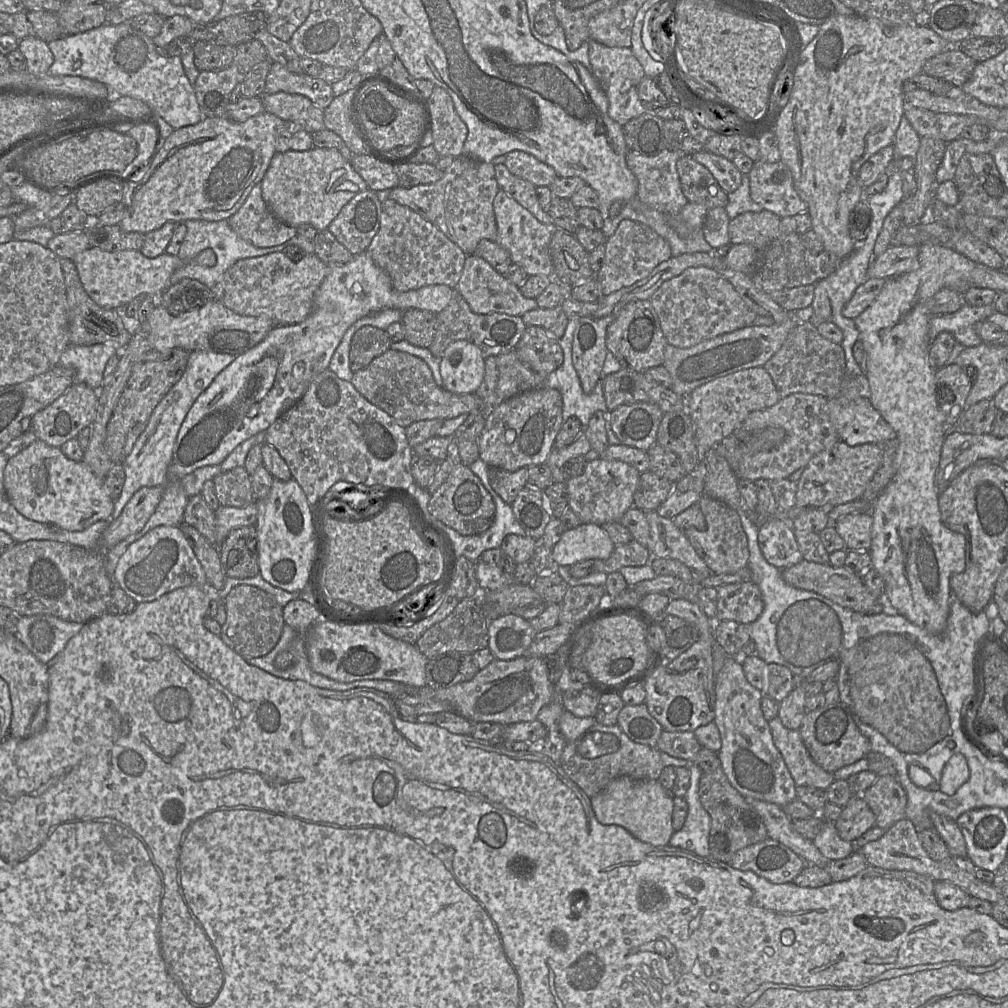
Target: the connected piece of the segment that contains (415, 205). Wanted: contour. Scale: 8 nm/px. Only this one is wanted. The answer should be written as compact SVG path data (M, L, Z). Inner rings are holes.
M467 156L456 157L444 170L440 180L410 188L390 190L389 199L410 208L438 227L466 255L473 254L482 239L496 241L497 224L493 200L499 191L492 162L482 162Z

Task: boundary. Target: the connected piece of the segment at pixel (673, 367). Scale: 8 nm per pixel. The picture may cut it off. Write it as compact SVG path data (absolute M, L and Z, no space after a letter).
M792 314L781 324L747 326L704 340L689 348L668 344L664 352L663 366L671 377L670 388L687 398L698 386L739 370L763 366L782 346L792 329L799 323Z

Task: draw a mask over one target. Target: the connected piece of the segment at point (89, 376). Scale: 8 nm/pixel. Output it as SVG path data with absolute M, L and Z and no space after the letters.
M114 343L91 346L68 344L60 357L62 367L75 372L75 383L84 383L99 392L104 384L104 370L108 360L120 350Z

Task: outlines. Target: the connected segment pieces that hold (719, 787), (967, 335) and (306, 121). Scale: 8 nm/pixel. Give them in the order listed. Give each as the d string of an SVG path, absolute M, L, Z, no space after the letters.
M722 766L711 772L703 772L699 781L699 797L711 817L709 835L710 857L727 863L737 851L768 838L766 826L746 799L732 786Z
M964 304L955 312L932 315L928 323L930 344L939 333L946 331L951 333L955 341L964 347L979 345L982 340L976 334L974 325L986 320L994 311L993 304L985 306Z
M277 92L261 96L265 111L290 123L294 128L303 128L310 133L324 127L324 109L300 94Z

